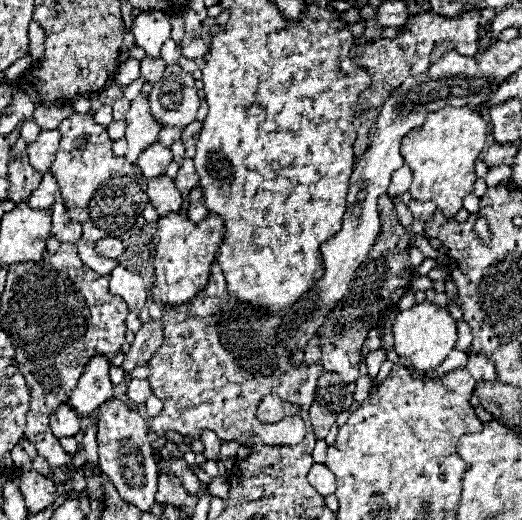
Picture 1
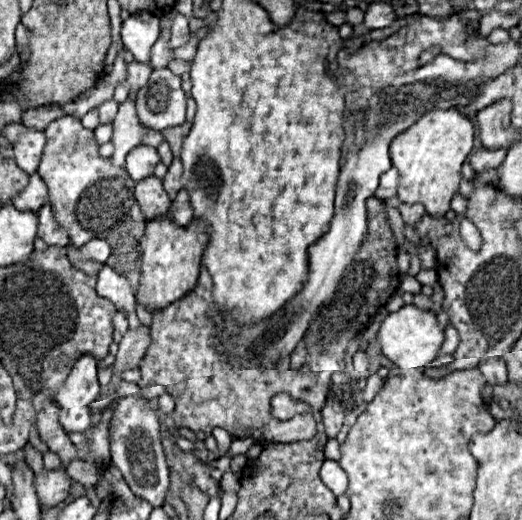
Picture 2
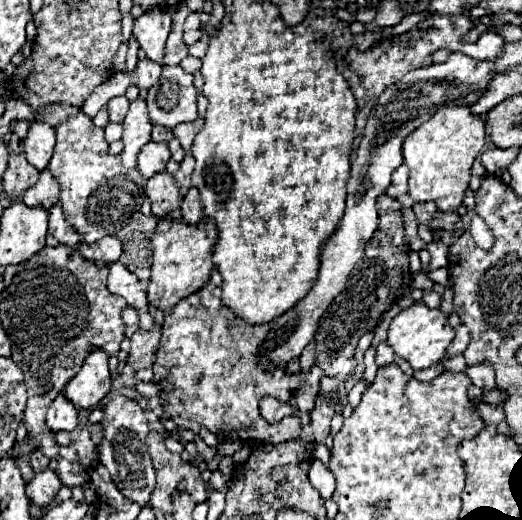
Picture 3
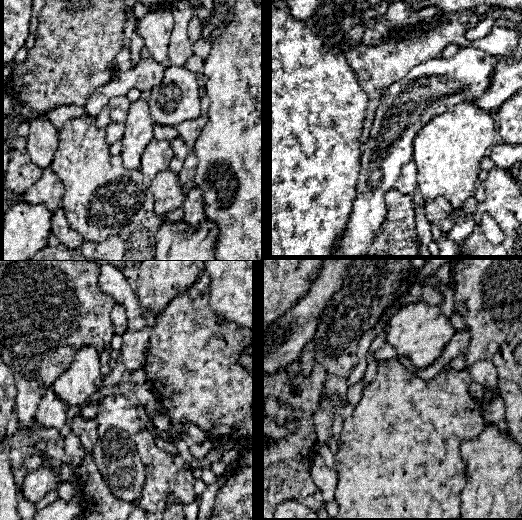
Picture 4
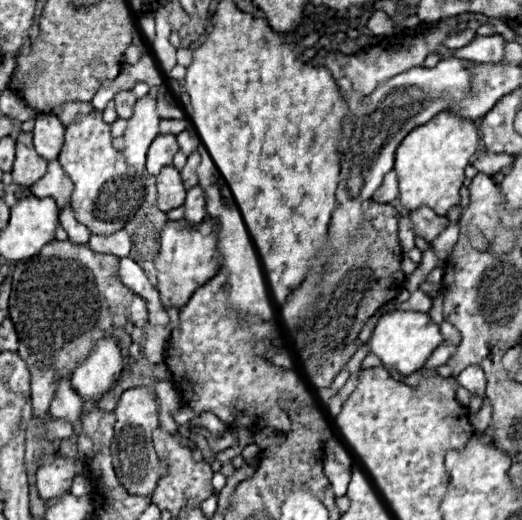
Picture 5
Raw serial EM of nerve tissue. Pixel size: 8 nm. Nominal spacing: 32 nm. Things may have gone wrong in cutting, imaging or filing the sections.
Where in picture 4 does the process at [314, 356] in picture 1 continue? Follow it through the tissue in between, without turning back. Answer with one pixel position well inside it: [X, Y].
[307, 358]

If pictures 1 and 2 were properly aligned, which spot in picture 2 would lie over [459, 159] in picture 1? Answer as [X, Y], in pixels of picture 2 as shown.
[447, 161]

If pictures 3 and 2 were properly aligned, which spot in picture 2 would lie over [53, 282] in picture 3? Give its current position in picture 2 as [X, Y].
[41, 284]

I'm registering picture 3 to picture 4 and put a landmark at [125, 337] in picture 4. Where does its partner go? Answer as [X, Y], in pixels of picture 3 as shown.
[134, 337]

